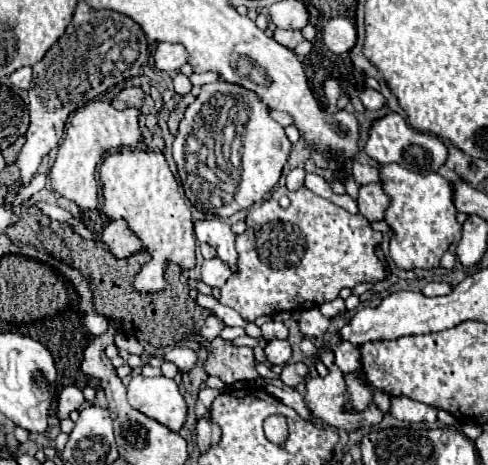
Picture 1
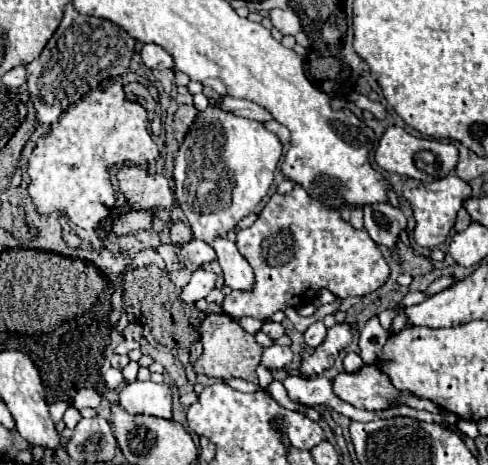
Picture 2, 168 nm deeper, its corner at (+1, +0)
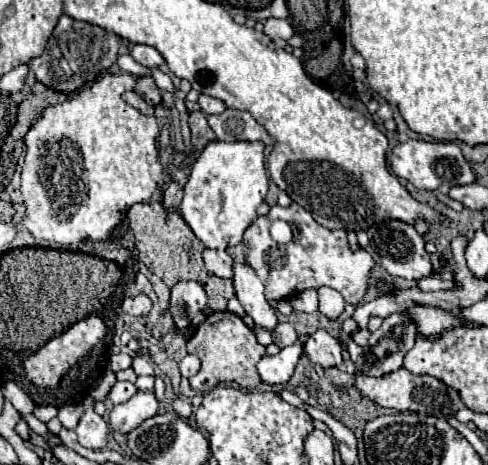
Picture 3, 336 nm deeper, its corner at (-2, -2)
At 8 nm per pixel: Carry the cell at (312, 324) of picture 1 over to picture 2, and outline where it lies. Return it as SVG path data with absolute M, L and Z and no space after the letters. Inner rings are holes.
M314 322L306 332L304 332L304 340L308 346L320 346L326 338L326 326L322 322Z

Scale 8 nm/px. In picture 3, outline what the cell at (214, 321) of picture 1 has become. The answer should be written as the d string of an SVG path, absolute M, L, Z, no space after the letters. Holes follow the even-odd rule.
M187 354L187 356L185 356L181 362L179 362L181 376L183 376L183 378L191 378L191 376L195 376L195 374L199 372L199 366L201 366L199 358L195 358L195 356Z

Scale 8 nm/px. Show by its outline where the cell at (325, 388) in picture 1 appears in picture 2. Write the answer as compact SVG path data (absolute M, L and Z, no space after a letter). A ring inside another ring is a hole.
M374 364L364 366L356 374L340 372L332 380L332 390L340 400L362 410L384 410L390 408L396 400L400 400L416 410L428 410L434 414L442 412L430 400L420 400L416 396L404 396L402 392L396 392L390 380Z

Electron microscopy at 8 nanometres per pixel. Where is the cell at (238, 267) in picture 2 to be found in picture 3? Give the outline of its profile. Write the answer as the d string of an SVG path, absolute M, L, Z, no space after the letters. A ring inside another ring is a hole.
M235 262L233 268L235 268L235 274L233 274L235 292L237 292L241 306L245 308L247 316L253 318L257 328L273 332L275 326L279 324L279 320L277 320L275 310L269 306L269 302L265 298L263 282L257 278L257 274L247 264Z

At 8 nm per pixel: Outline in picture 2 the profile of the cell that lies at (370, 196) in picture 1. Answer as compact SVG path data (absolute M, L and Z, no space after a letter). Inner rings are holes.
M390 202L368 204L364 206L364 228L376 244L392 248L398 240L398 232L406 228L406 218L400 208Z

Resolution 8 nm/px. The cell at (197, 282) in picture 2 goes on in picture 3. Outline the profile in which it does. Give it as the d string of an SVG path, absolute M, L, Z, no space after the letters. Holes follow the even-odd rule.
M177 282L171 288L169 312L179 332L187 330L195 314L203 310L205 306L207 306L207 294L203 286L199 286L199 282Z

